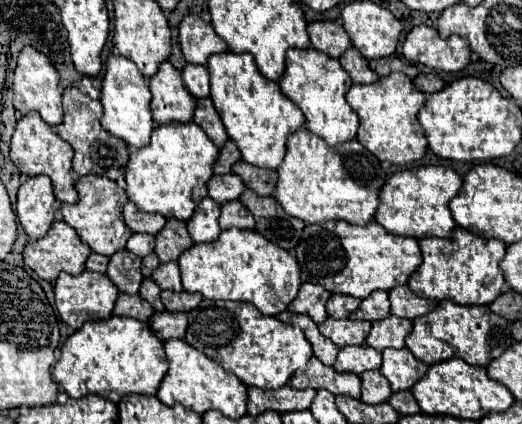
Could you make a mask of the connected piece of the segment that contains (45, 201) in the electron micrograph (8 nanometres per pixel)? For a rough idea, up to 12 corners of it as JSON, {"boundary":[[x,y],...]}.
{"boundary":[[48,176],[18,188],[16,216],[30,240],[54,222]]}

